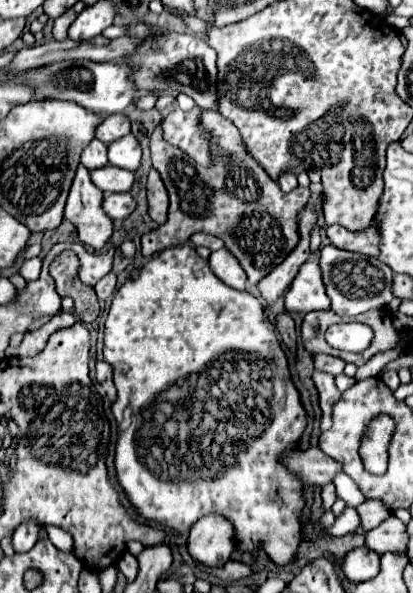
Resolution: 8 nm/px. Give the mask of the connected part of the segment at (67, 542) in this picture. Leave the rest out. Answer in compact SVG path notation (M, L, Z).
M43 523L39 524L41 525L41 528L47 531L48 538L58 549L61 549L61 551L66 552L70 547L69 549L73 551L73 538L68 535L68 532L53 525L43 525Z

